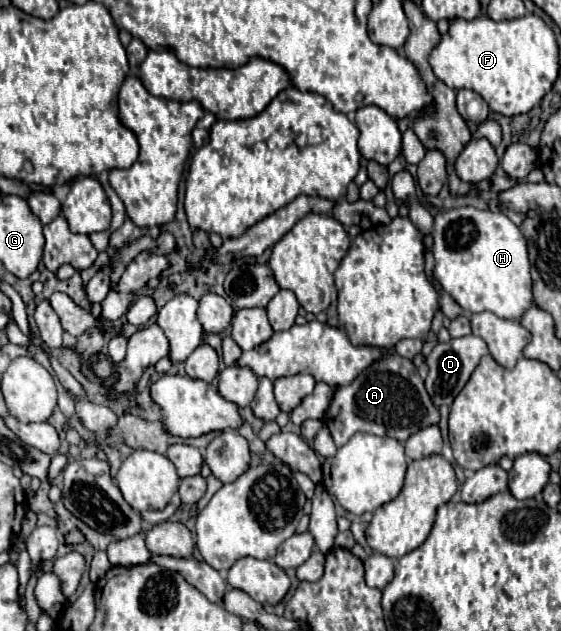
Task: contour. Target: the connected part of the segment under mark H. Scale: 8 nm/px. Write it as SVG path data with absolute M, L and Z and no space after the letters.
M473 206L465 208L453 208L443 210L435 216L433 222L433 258L435 268L433 276L441 282L445 292L453 296L453 300L465 310L465 312L483 312L489 310L499 318L507 320L519 320L527 308L533 306L533 294L531 294L531 274L529 274L529 256L527 256L527 242L521 230L507 218L503 212L491 212L491 210L477 210Z

